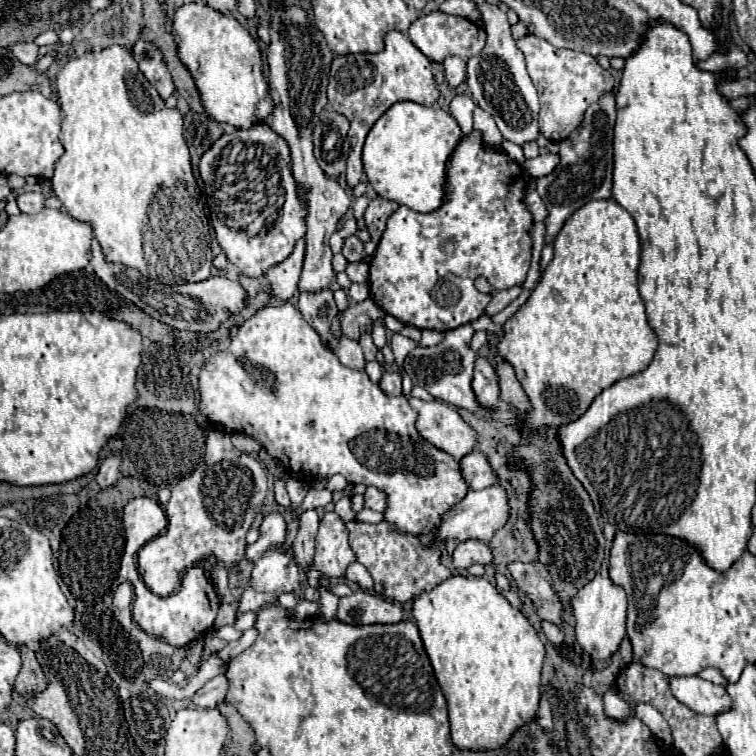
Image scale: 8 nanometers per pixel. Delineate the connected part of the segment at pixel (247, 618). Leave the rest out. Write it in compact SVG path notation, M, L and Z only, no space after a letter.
M240 613L236 623L234 623L234 629L238 629L240 633L246 631L246 629L250 629L254 625L254 619L256 619L256 613Z

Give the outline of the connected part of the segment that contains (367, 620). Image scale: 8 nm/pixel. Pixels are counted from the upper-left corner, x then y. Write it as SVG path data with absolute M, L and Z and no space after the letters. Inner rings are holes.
M356 589L354 595L342 597L336 615L340 621L354 625L402 621L402 609L396 603L386 601L384 597L366 589Z

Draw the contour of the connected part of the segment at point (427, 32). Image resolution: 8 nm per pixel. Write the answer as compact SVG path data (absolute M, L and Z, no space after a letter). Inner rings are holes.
M430 11L428 15L418 17L412 25L410 25L410 39L412 43L430 59L436 63L442 63L446 57L450 55L458 55L464 61L472 55L478 55L484 49L484 41L486 41L486 31L484 27L464 19L464 17L454 17L442 11Z

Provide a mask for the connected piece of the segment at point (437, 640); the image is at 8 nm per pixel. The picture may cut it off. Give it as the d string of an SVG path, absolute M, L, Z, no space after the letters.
M452 575L432 591L414 599L412 607L434 675L442 687L450 711L450 733L458 749L490 751L502 749L524 723L532 721L540 703L540 669L544 645L530 621L516 611L496 587L482 577Z

